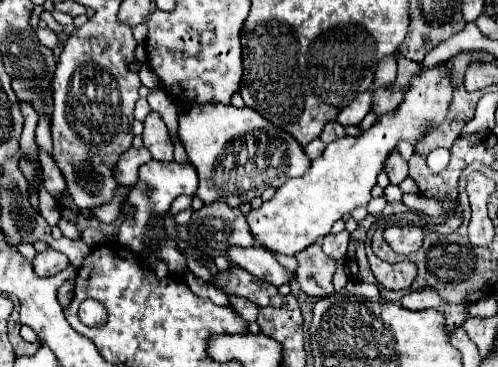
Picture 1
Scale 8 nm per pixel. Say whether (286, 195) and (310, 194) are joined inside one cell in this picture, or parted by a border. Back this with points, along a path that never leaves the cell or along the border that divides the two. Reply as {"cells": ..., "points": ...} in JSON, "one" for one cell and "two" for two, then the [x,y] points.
{"cells":"one","points":[[298,197]]}

